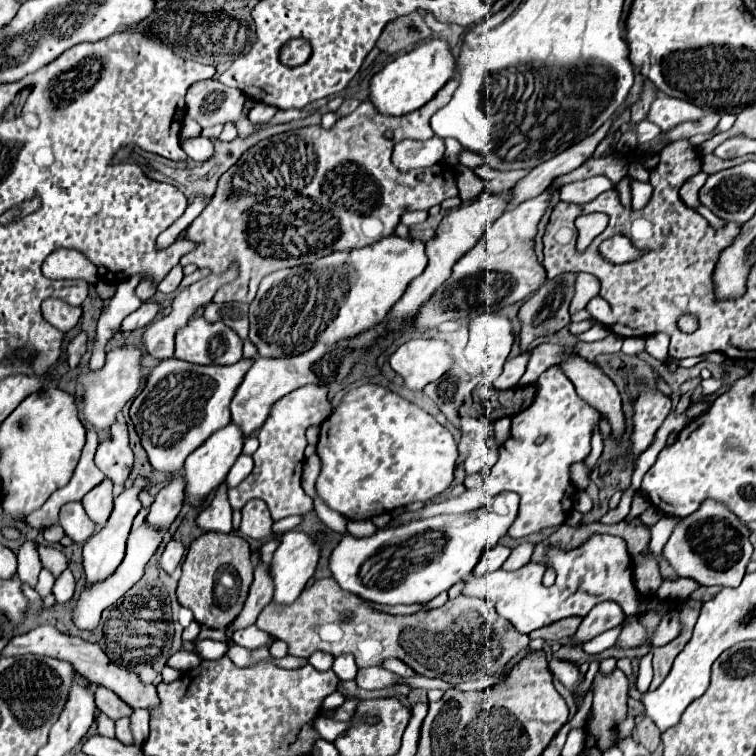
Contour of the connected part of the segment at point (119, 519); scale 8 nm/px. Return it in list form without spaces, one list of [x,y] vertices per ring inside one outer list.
[[[135,478],[131,484],[125,486],[125,490],[113,500],[113,512],[105,524],[103,530],[99,530],[97,534],[93,534],[85,546],[83,546],[83,566],[85,566],[85,576],[87,582],[99,582],[101,578],[107,578],[109,574],[113,574],[113,570],[117,570],[117,566],[121,564],[121,558],[125,556],[125,542],[131,530],[131,522],[135,518],[135,514],[139,512],[139,492],[149,484],[147,478]]]

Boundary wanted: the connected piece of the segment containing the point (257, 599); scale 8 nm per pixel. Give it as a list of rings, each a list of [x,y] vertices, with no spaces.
[[[263,560],[261,564],[255,566],[255,580],[251,584],[247,602],[241,610],[241,614],[237,616],[237,620],[233,622],[233,626],[227,628],[227,632],[235,632],[239,628],[247,628],[253,626],[259,612],[263,610],[263,606],[267,606],[273,600],[273,578],[271,578],[271,562]]]

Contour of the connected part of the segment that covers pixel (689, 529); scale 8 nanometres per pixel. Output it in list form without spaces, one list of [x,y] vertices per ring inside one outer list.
[[[709,500],[703,502],[699,512],[693,512],[691,516],[683,518],[679,526],[675,526],[669,542],[665,544],[663,558],[681,578],[693,578],[701,586],[717,584],[737,588],[753,554],[749,534],[749,528],[737,520],[737,516],[725,504]]]

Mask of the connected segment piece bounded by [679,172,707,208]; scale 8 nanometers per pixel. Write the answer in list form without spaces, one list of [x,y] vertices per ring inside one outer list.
[[[699,172],[699,174],[695,174],[693,178],[689,178],[680,188],[679,195],[687,206],[691,206],[691,208],[701,206],[697,194],[699,194],[699,190],[701,190],[701,187],[705,184],[705,180],[707,180],[707,174],[705,174],[705,172]]]

